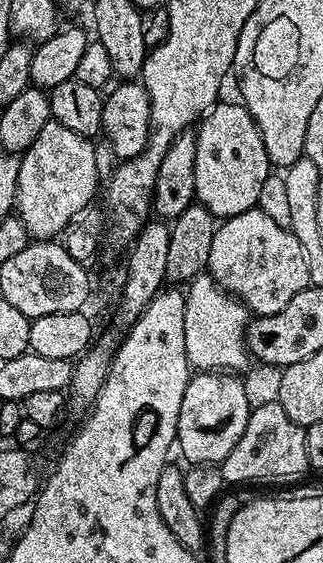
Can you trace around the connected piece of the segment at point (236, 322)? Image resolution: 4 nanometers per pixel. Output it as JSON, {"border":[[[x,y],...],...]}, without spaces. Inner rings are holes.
{"border":[[[209,274],[197,277],[198,288],[189,289],[186,301],[186,321],[184,322],[184,346],[188,350],[190,367],[204,372],[224,372],[227,374],[241,373],[241,368],[248,361],[246,350],[246,326],[248,323],[248,310],[239,300],[227,294],[223,288]]]}

